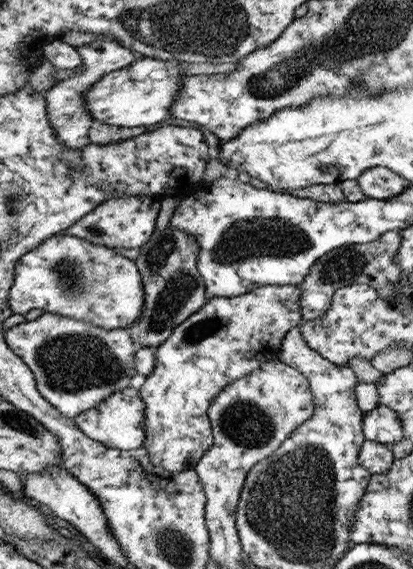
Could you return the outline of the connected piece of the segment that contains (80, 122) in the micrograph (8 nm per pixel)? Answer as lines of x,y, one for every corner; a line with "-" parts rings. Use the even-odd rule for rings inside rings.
102,40
94,41
94,43
88,43
88,45
77,48
80,55
84,57
84,65
75,70
74,78
57,82
45,94
58,137
62,144
66,144
72,150
82,150
92,145
91,130
96,123
96,118
88,108
88,91
105,75
124,69
134,63
133,52
116,40
108,43

